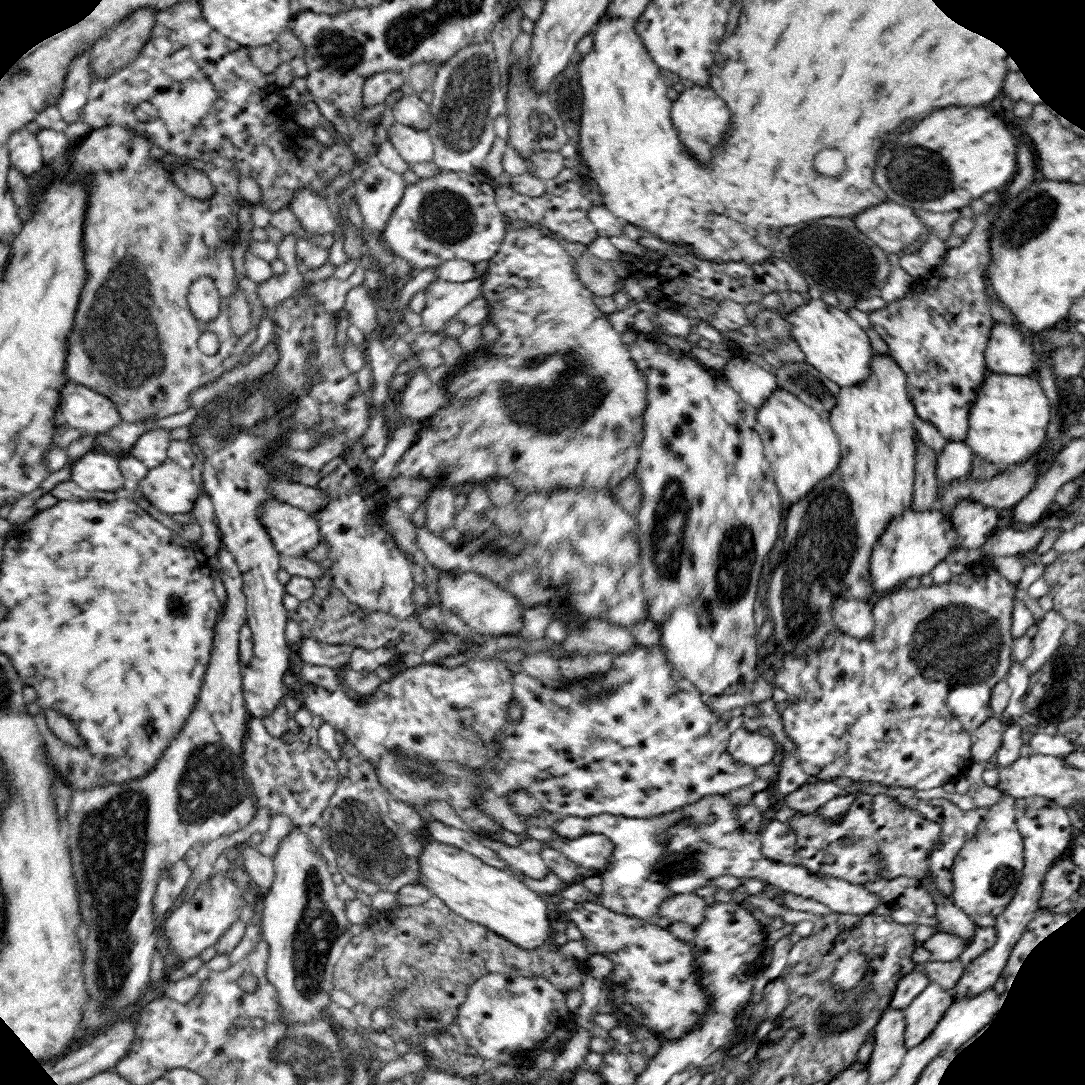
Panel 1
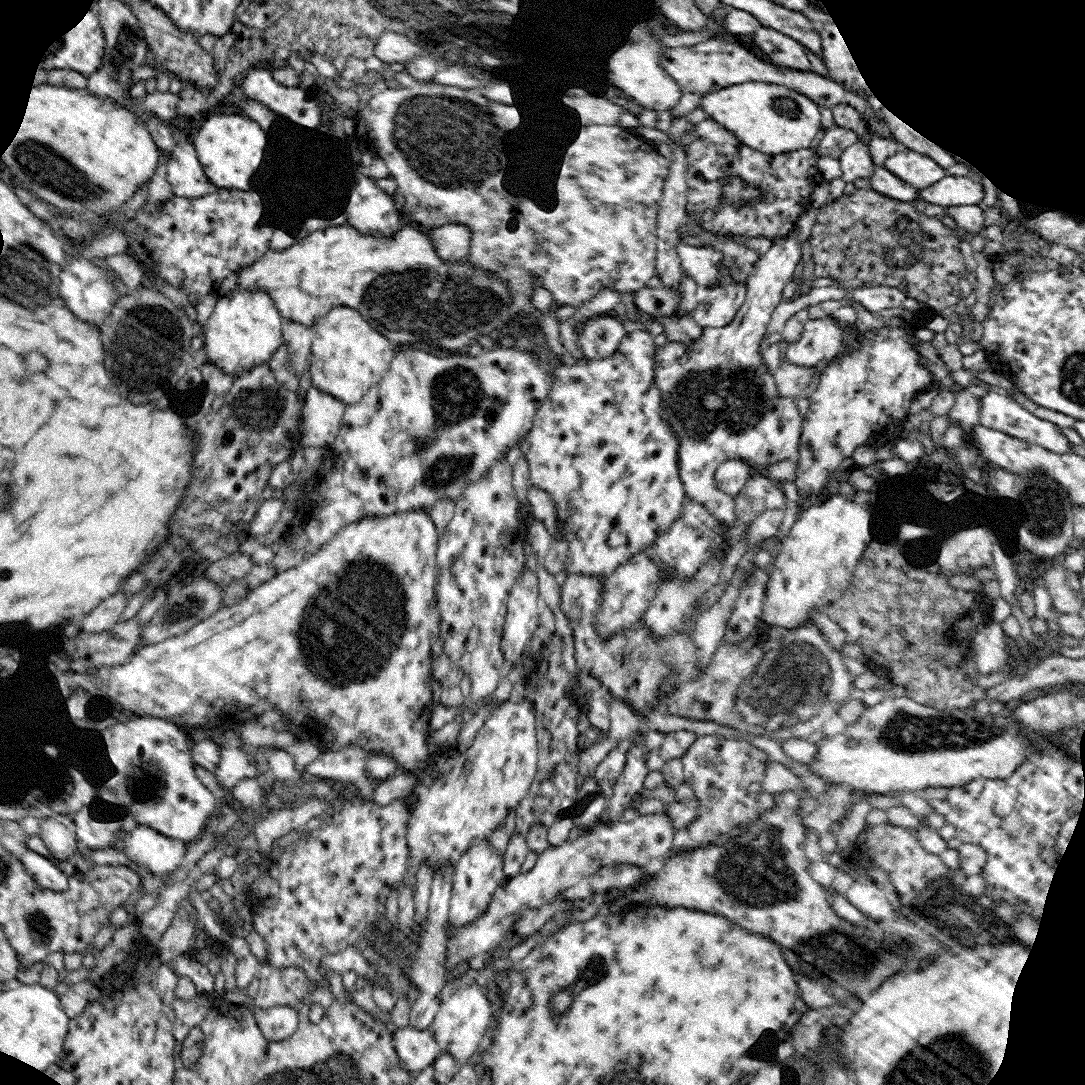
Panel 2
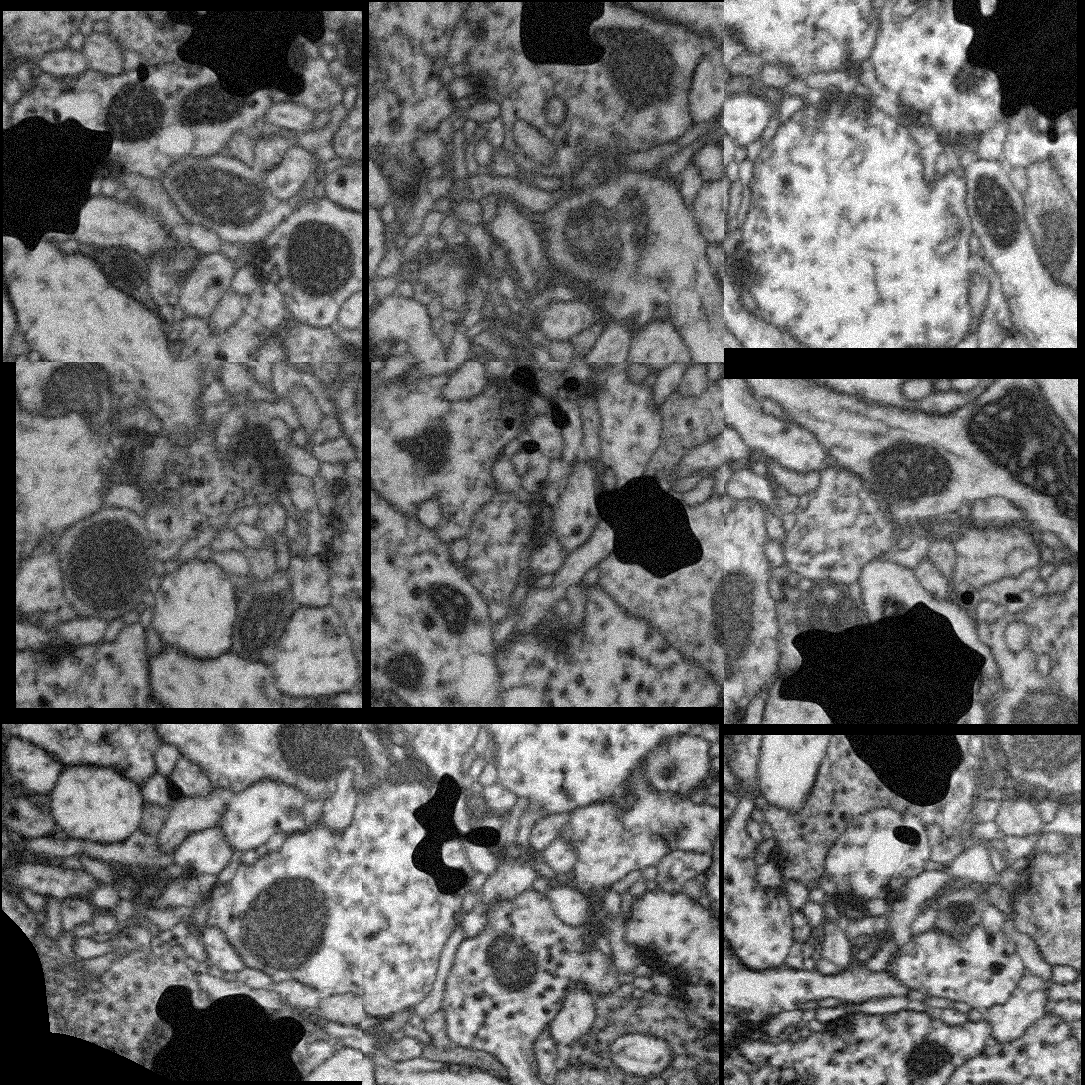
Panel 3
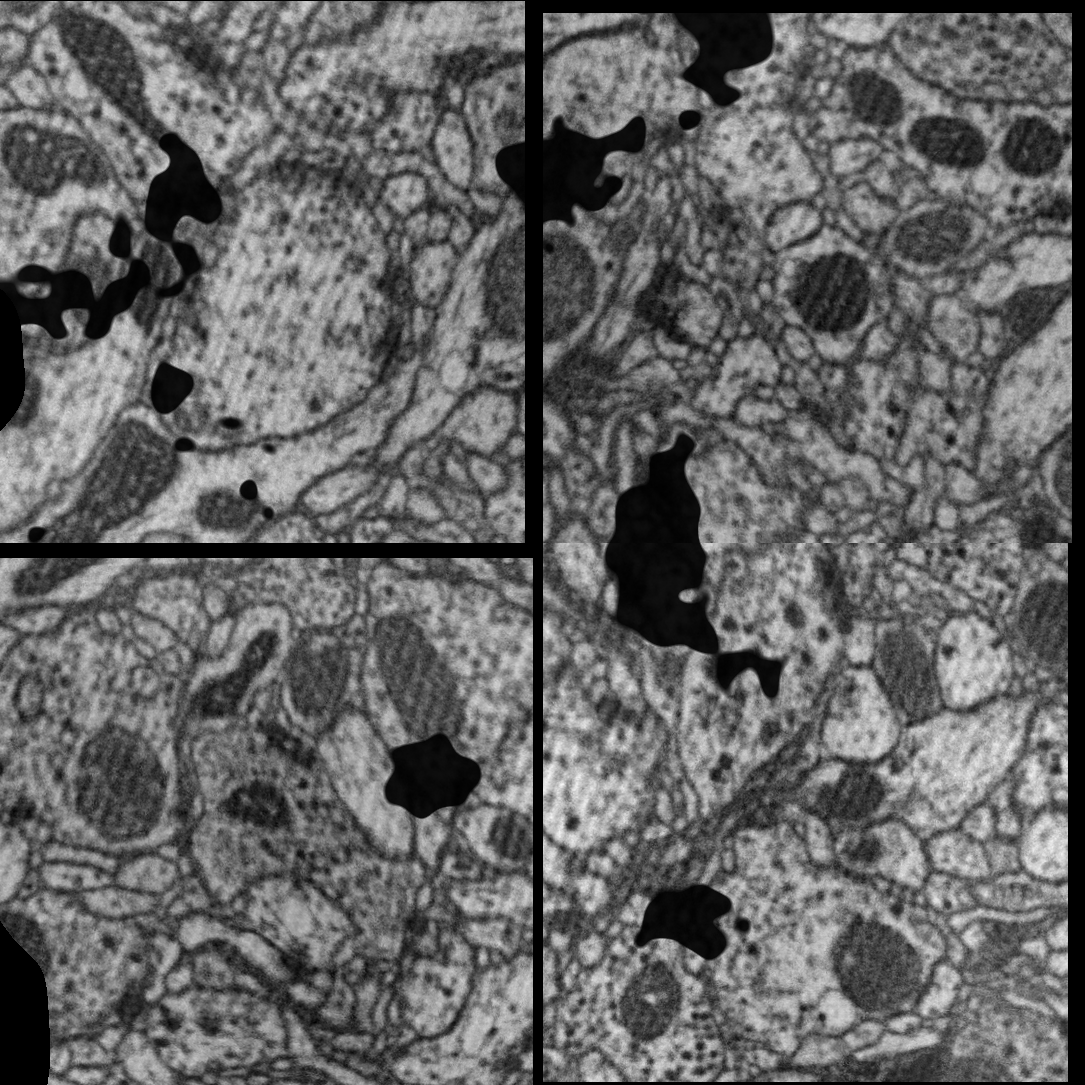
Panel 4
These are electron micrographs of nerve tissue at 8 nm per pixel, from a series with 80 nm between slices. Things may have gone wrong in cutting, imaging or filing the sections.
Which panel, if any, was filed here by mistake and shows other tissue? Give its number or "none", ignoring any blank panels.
none

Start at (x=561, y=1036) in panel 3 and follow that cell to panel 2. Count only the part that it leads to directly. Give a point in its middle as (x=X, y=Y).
(x=723, y=400)

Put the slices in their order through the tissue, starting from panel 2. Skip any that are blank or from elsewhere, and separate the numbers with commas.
2, 1, 3, 4

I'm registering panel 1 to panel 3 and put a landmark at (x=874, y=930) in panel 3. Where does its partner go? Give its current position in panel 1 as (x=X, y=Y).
(x=572, y=1074)

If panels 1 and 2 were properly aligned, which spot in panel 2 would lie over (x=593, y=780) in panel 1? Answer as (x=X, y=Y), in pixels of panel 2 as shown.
(x=649, y=486)

